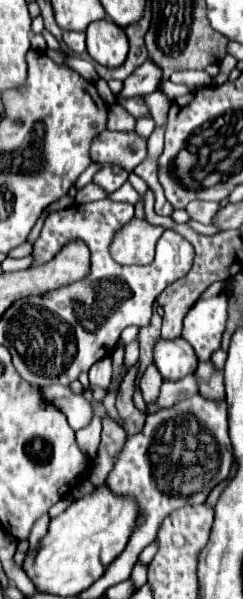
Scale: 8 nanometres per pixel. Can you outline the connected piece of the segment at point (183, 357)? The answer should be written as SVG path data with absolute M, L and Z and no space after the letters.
M180 337L174 341L160 339L154 347L154 365L166 381L178 381L196 371L198 359L192 353L192 347Z

